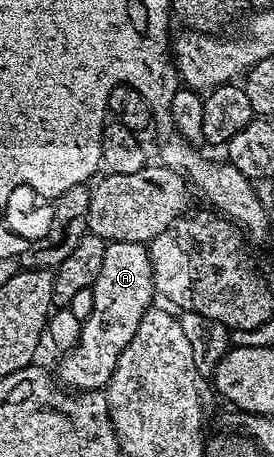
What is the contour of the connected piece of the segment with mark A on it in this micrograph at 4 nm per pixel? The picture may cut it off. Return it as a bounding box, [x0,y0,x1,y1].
[59,242,154,390]

